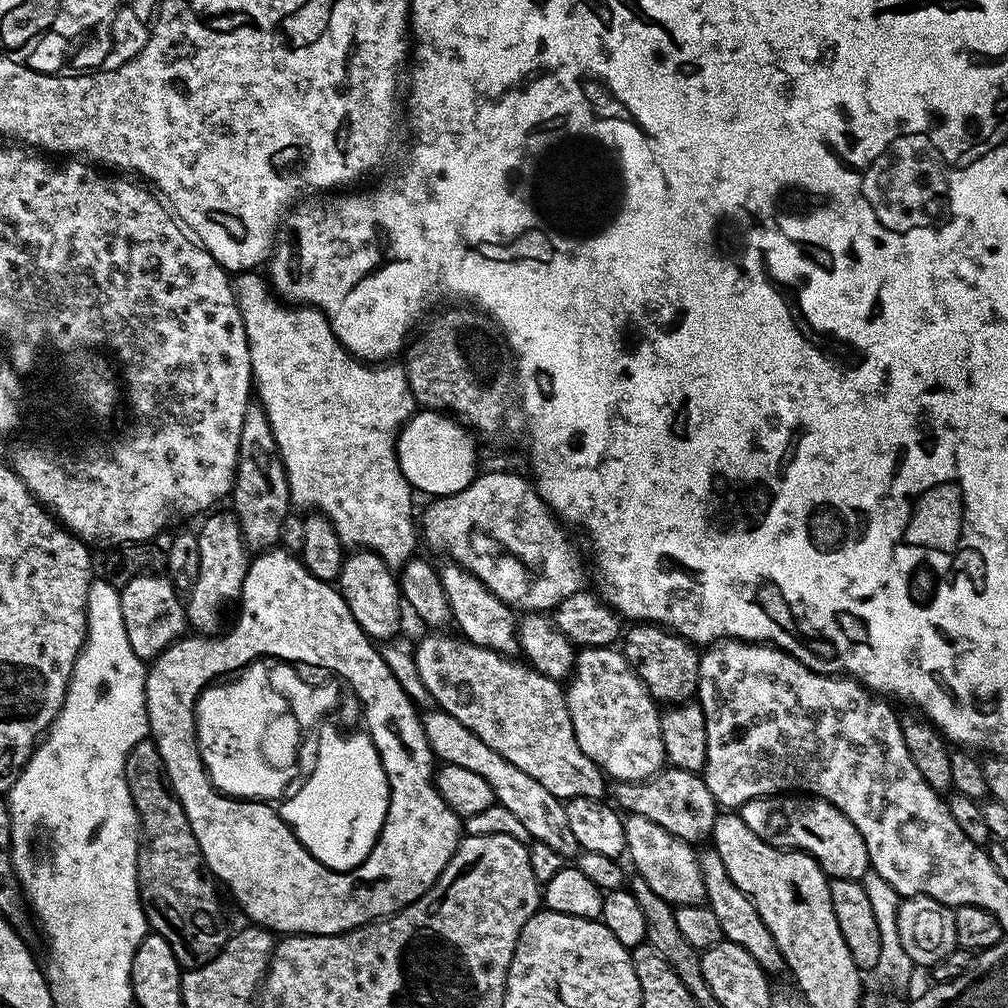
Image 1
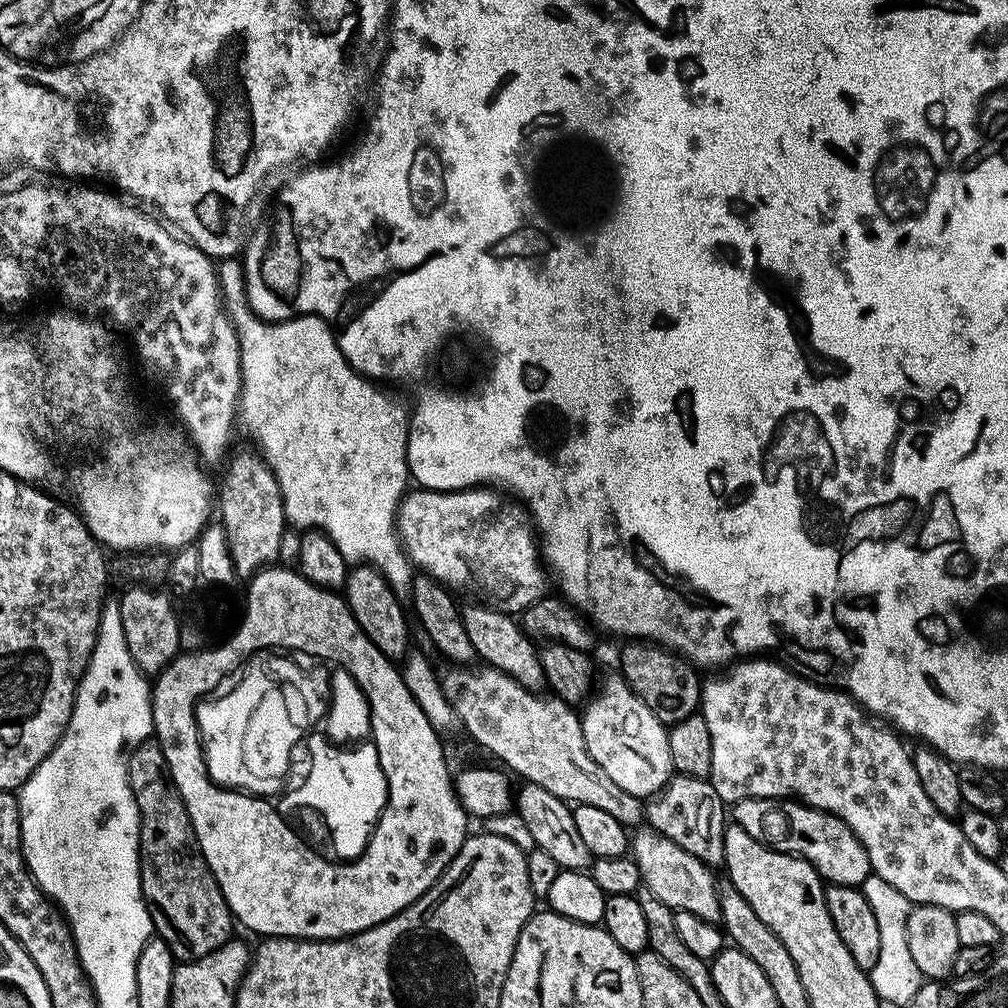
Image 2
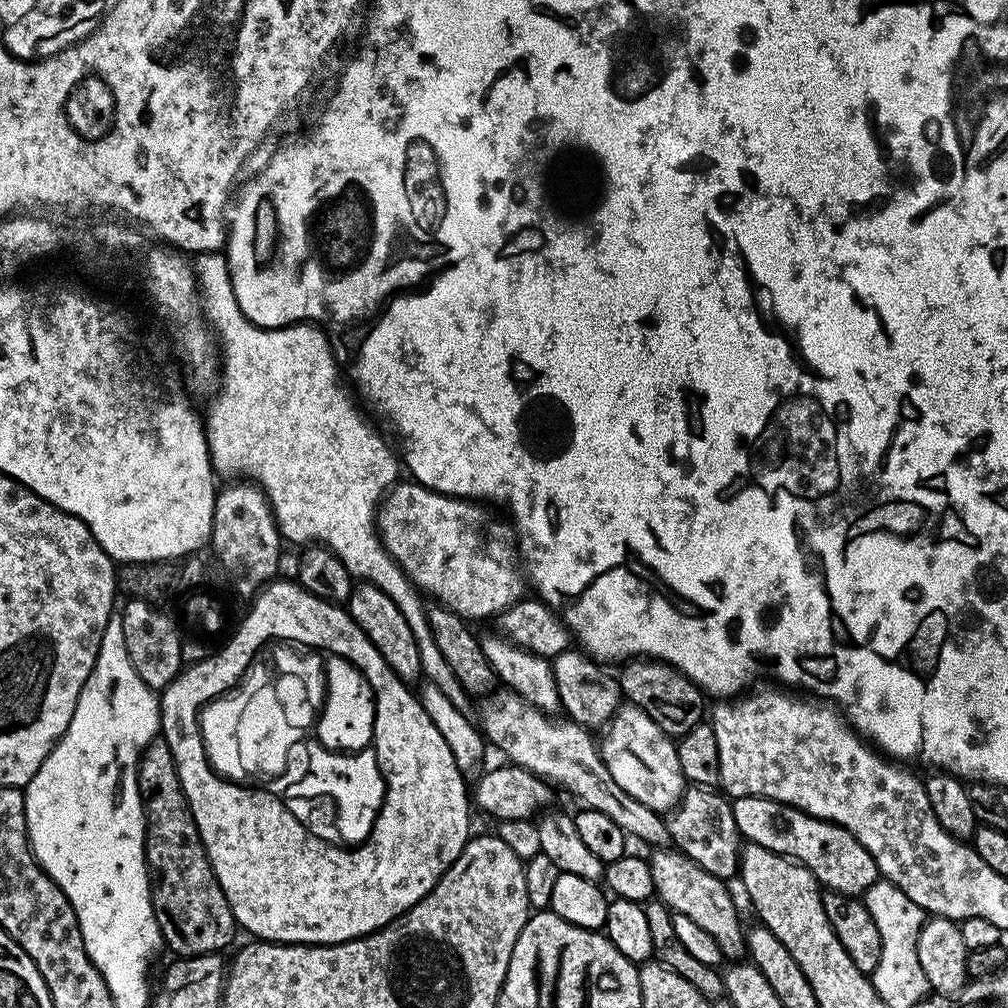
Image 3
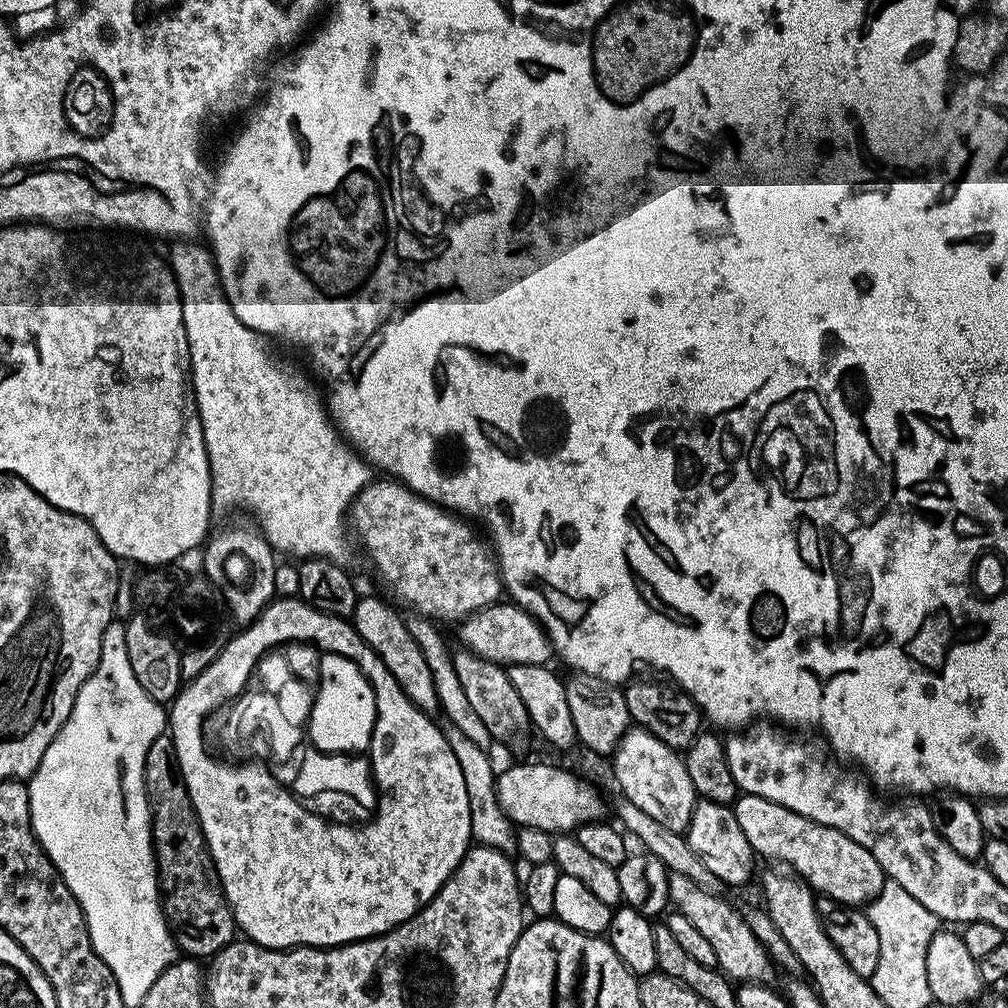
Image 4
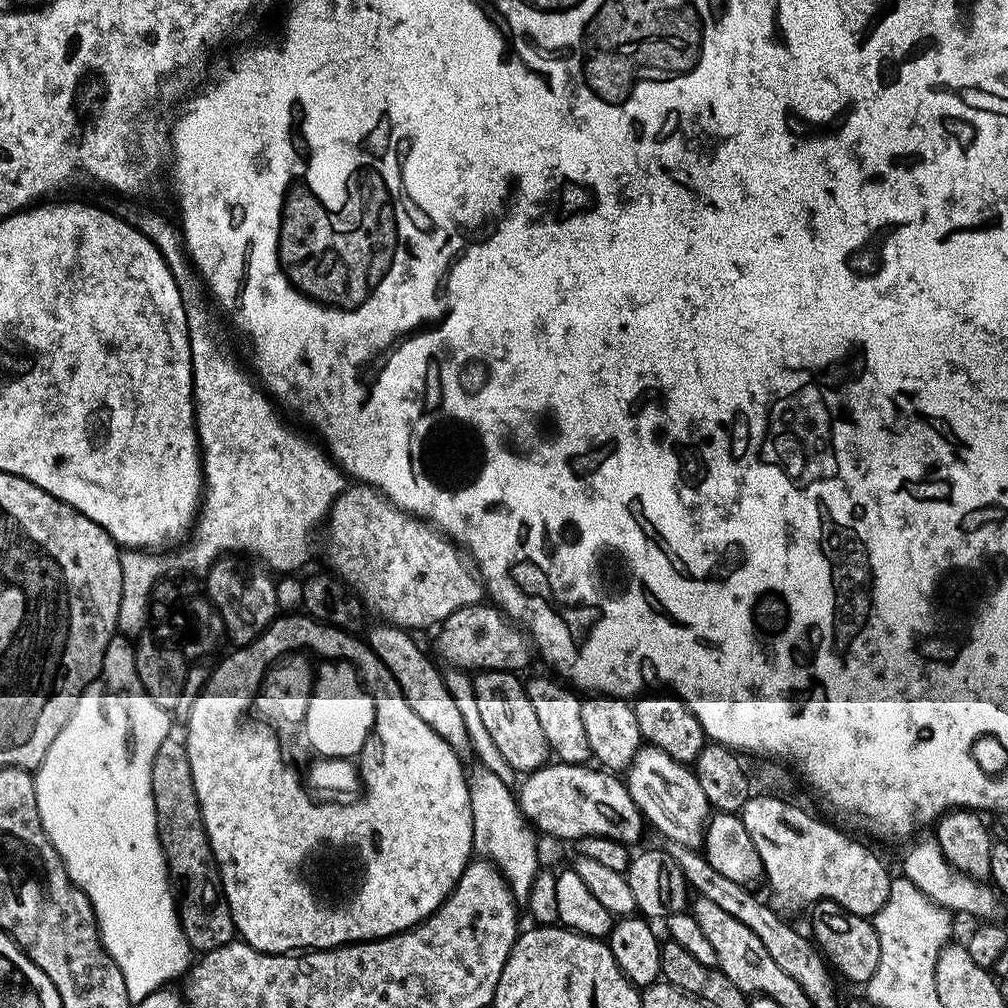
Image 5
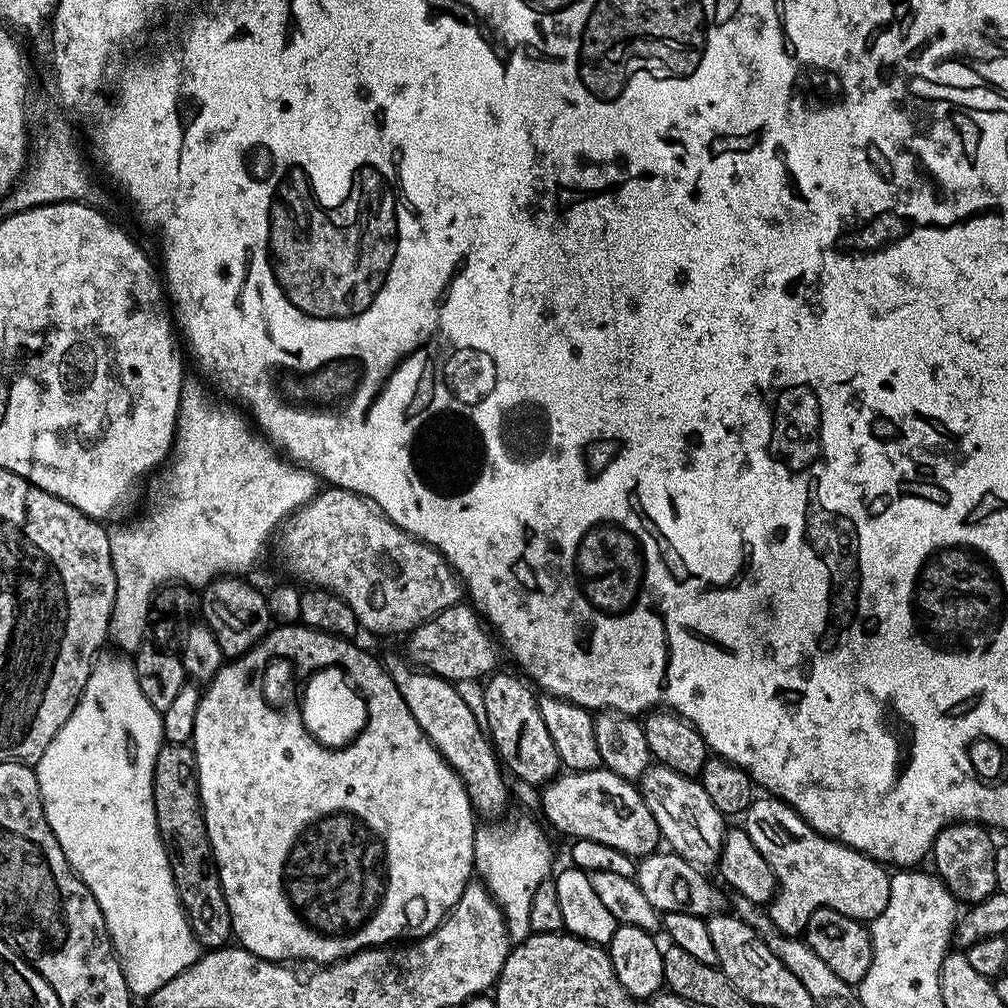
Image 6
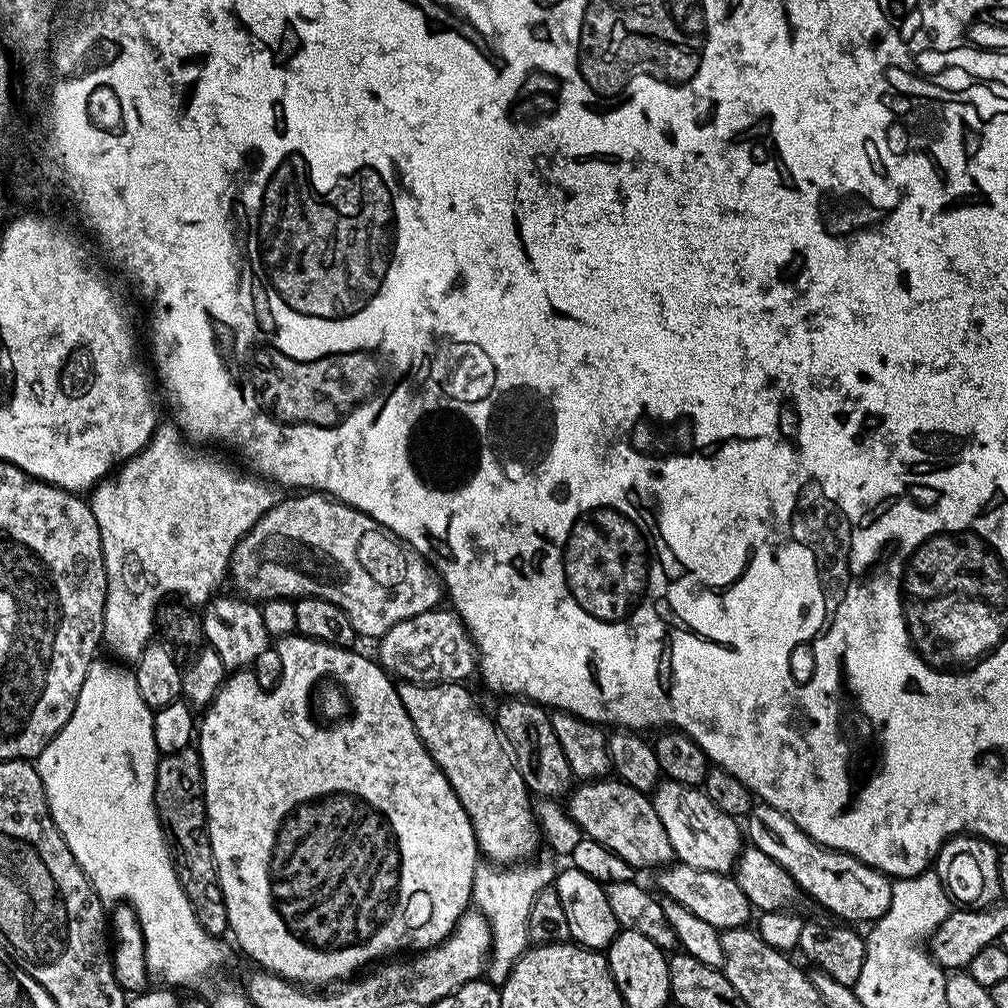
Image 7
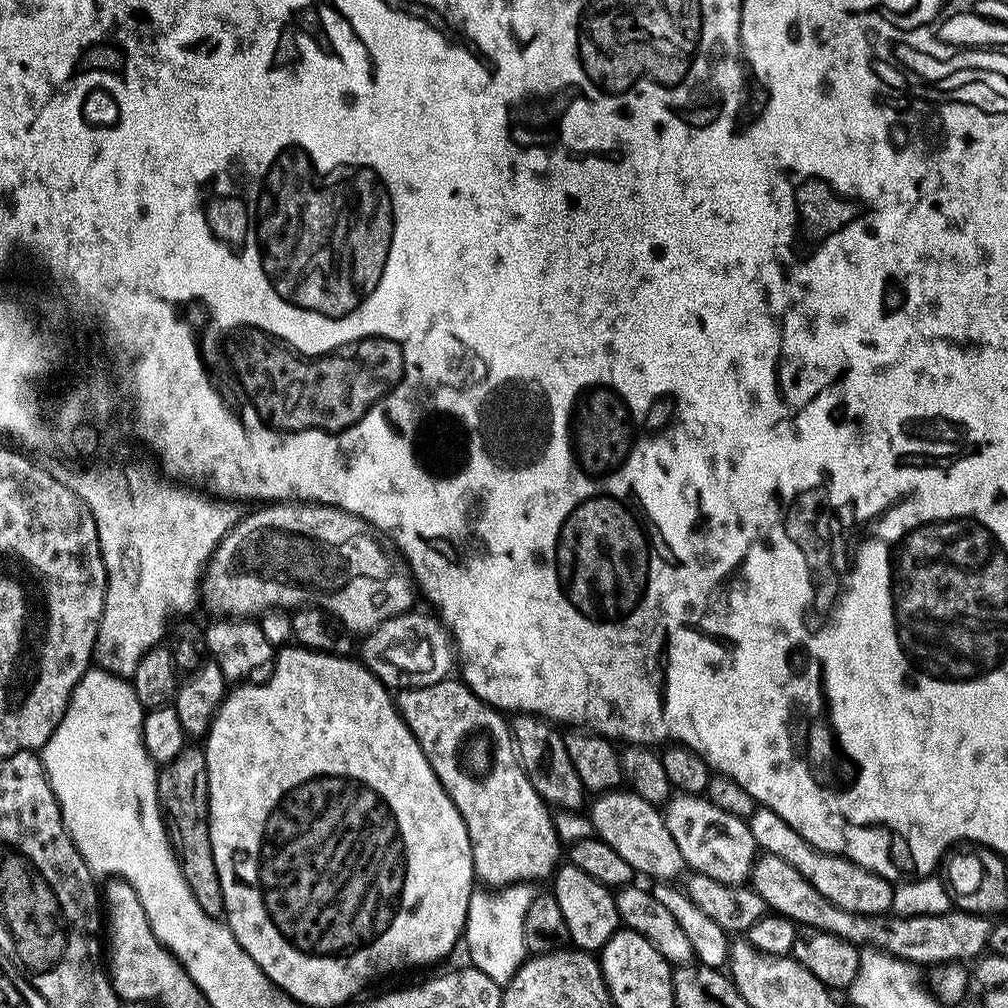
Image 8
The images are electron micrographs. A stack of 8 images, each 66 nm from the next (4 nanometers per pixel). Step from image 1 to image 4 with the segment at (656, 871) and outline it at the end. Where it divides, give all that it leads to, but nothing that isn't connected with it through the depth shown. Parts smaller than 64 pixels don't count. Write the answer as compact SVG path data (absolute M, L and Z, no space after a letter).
M675 874L668 877L668 898L671 907L686 918L690 918L690 923L709 940L710 946L714 946L716 963L729 980L749 984L769 983L774 961L767 950L760 945L758 938L754 938L743 911L735 912L723 900L725 898L723 895L707 892L705 888L698 886L698 882Z

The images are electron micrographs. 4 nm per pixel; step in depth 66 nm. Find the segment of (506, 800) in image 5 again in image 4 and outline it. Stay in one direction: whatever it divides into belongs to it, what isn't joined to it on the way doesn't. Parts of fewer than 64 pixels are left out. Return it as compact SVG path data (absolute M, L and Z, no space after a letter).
M448 726L443 729L446 742L450 742L450 750L454 750L454 758L458 758L458 766L462 766L462 778L466 778L466 794L470 798L470 814L472 815L472 839L477 845L485 848L497 848L500 852L511 853L516 848L517 829L514 827L503 806L496 797L497 772L494 760L485 749L474 746L462 730Z

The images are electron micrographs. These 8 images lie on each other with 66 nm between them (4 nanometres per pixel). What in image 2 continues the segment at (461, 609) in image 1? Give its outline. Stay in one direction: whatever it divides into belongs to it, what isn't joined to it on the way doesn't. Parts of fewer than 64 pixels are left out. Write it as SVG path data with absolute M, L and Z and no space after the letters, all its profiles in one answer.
M483 602L471 603L463 605L460 617L477 657L487 667L505 672L510 678L514 678L514 682L526 686L531 692L540 692L546 684L540 654L533 638L522 629L521 621L515 615L490 608Z

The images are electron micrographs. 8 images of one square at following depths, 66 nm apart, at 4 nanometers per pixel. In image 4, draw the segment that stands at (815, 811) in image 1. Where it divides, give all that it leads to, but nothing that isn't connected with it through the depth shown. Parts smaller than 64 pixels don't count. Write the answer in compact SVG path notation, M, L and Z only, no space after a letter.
M741 795L734 805L738 818L738 826L750 842L753 853L757 857L765 856L768 860L781 860L789 864L791 871L803 880L813 893L829 896L843 904L853 906L867 905L884 889L886 879L882 866L854 838L834 830L830 826L822 826L802 814L794 814L786 806L778 806L778 802L770 802L766 798Z

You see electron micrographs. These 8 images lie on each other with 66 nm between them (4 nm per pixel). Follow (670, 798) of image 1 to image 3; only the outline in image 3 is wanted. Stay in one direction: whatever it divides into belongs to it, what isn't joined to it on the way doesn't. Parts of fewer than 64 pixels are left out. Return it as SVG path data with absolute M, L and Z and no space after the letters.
M699 786L685 787L680 803L676 805L667 823L671 843L688 859L702 866L702 870L725 882L737 875L742 837L734 822L731 803L719 791Z

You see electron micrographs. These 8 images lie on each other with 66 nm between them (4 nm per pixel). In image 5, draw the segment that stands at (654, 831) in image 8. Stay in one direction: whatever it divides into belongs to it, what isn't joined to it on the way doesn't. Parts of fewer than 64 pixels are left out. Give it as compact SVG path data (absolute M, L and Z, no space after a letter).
M549 762L523 777L518 799L529 824L543 835L565 842L575 842L583 836L601 836L632 846L646 829L645 818L634 798L630 798L627 783L619 775L592 766Z

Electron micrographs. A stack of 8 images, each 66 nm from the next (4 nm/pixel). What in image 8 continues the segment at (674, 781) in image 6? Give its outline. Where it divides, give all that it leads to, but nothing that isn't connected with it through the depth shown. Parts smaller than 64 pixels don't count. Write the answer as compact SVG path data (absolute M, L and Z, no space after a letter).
M683 794L673 795L663 818L674 842L678 842L678 850L682 850L685 865L693 873L727 884L744 884L751 877L758 849L747 820L734 818L734 814L725 814L703 795Z

